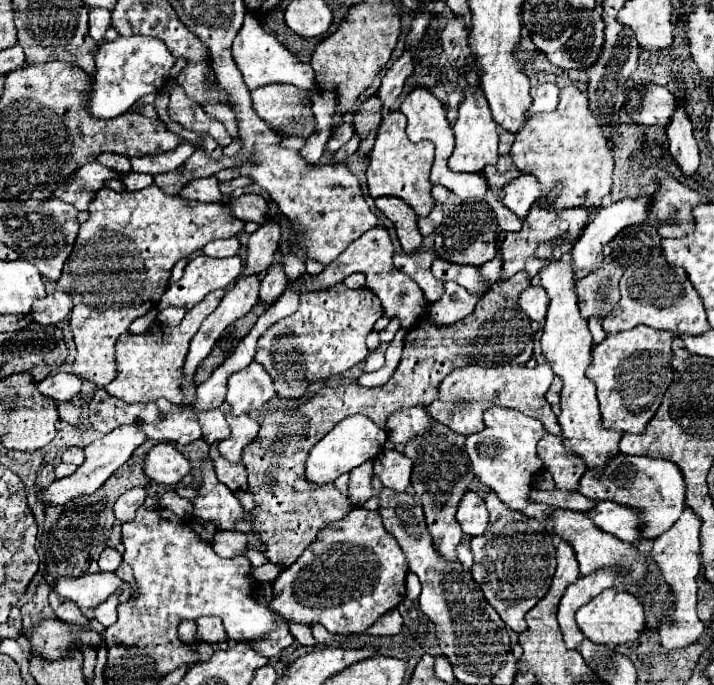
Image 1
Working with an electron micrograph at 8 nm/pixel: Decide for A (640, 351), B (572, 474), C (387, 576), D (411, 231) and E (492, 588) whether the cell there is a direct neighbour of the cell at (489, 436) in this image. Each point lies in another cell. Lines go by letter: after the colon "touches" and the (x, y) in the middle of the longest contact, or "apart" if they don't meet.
A: apart
B: touches (538, 453)
C: apart
D: apart
E: touches (518, 510)

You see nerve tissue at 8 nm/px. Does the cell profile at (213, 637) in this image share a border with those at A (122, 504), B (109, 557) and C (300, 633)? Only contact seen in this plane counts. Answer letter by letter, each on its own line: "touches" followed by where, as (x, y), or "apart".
A: apart
B: apart
C: apart

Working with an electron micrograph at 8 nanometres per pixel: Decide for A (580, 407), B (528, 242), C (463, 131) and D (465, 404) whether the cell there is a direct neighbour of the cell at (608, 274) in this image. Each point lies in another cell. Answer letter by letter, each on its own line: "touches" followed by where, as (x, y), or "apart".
A: touches (577, 303)
B: apart
C: apart
D: apart

